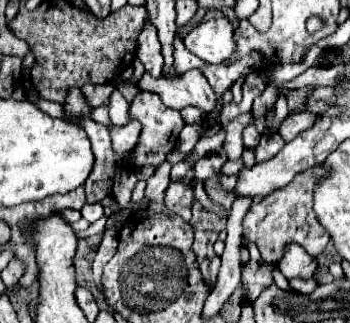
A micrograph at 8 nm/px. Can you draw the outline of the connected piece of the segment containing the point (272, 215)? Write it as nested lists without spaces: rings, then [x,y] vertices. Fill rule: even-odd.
[[[323,165],[311,167],[309,171],[301,171],[295,175],[289,187],[285,187],[283,191],[273,191],[273,195],[267,195],[263,201],[251,205],[251,209],[243,217],[243,247],[247,247],[249,243],[257,245],[263,261],[275,265],[283,259],[285,245],[289,243],[301,245],[311,257],[321,255],[331,237],[325,231],[325,227],[321,227],[321,223],[317,221],[317,215],[313,211],[313,193],[317,181],[325,179],[325,175],[329,175],[329,171]]]

